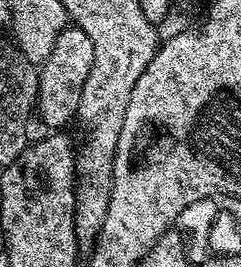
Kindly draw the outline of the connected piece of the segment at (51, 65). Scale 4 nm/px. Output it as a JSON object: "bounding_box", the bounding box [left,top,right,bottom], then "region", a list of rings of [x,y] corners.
{"bounding_box":[36,27,92,131],"region":[[[68,27],[56,35],[56,43],[52,46],[52,55],[38,69],[38,103],[36,106],[37,116],[42,116],[42,121],[50,131],[62,131],[66,124],[73,122],[78,115],[80,107],[80,95],[84,91],[84,83],[88,83],[88,71],[92,71],[92,39],[84,35],[84,31],[77,27]]]}

